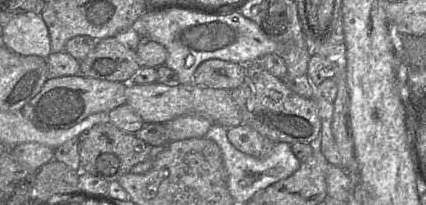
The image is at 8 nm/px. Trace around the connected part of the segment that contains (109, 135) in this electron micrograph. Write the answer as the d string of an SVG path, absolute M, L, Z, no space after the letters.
M110 122L94 125L79 136L80 172L88 172L107 182L117 181L138 163L149 158L151 146L133 133L120 130Z

